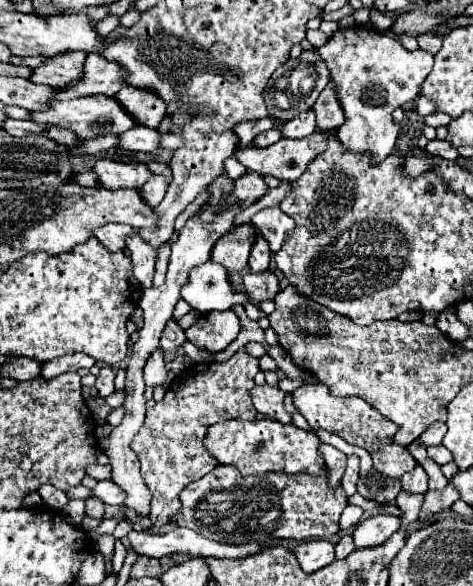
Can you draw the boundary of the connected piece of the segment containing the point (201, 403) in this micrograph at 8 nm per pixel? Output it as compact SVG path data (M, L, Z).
M239 348L225 362L203 362L199 366L183 370L169 386L165 398L147 412L143 428L131 442L131 450L139 456L143 480L153 494L149 514L153 526L159 528L169 524L181 508L179 492L217 466L217 462L203 446L203 436L207 428L227 418L257 418L257 410L253 408L249 396L257 372L259 360L249 356L245 348Z

